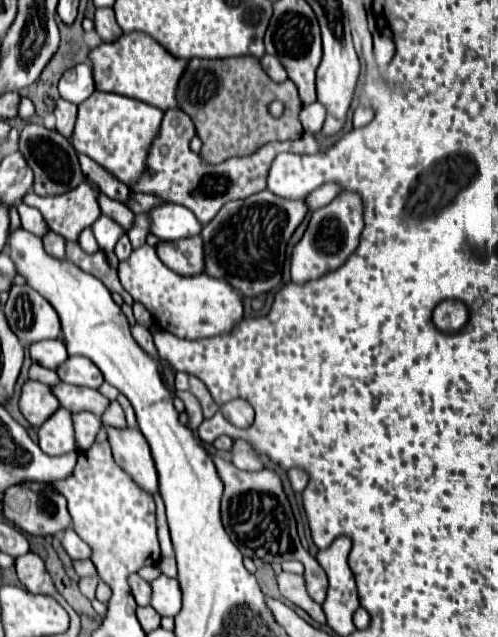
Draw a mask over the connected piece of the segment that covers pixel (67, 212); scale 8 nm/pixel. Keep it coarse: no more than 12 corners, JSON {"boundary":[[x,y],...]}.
{"boundary":[[86,182],[50,198],[28,192],[48,228],[76,240],[100,216]]}

